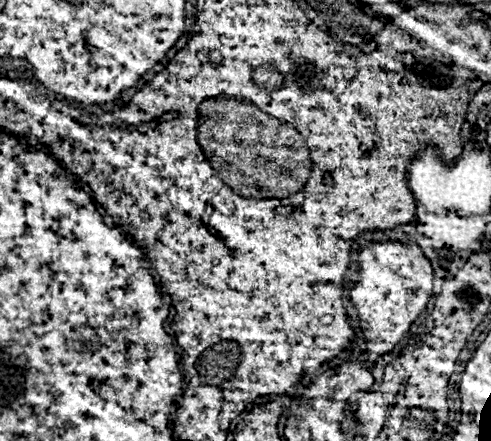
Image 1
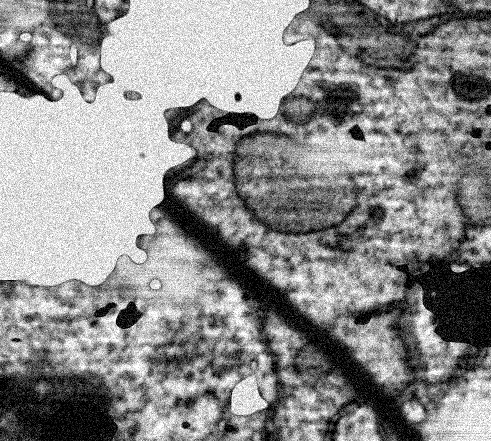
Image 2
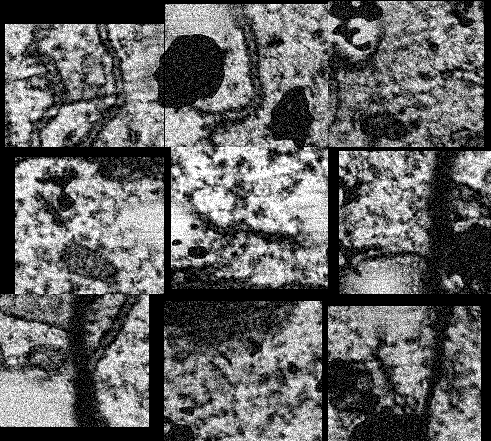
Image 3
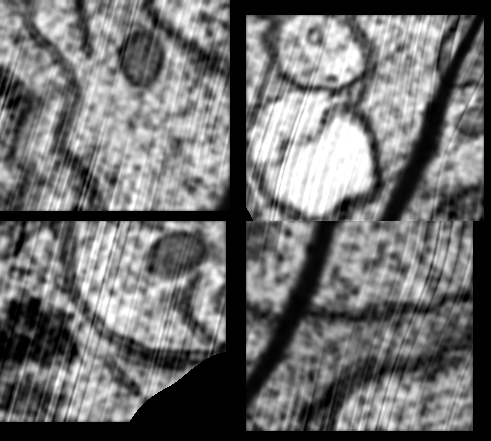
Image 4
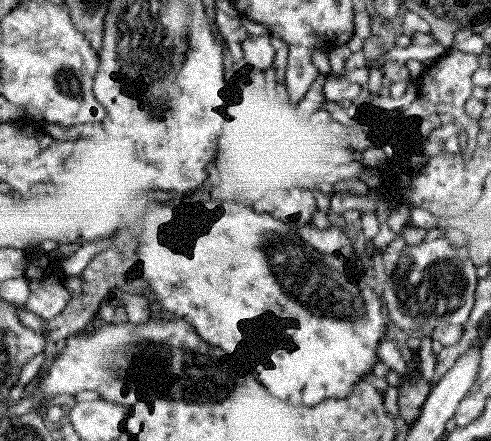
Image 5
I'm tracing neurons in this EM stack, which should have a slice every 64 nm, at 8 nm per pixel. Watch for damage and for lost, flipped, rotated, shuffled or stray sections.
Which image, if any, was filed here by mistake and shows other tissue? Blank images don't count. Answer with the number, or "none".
5

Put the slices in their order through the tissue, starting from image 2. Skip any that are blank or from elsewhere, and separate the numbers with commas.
2, 1, 3, 4

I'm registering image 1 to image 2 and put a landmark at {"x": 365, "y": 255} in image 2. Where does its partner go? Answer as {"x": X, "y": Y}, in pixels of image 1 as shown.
{"x": 318, "y": 228}

